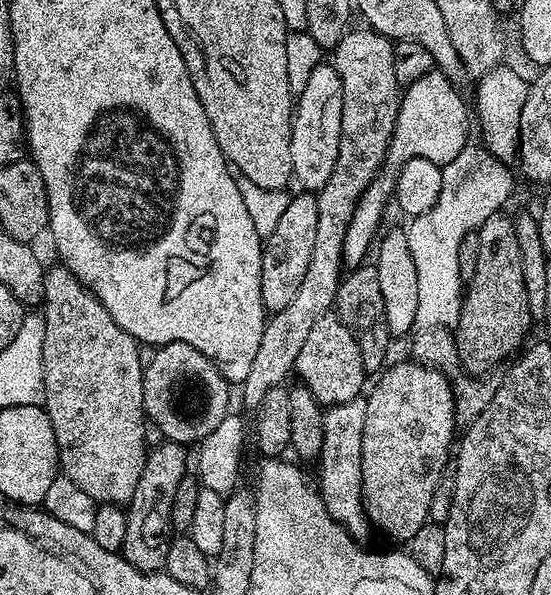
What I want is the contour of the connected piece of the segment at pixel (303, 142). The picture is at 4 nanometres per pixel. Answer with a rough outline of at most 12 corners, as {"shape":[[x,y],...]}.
{"shape":[[340,97],[295,101],[295,183],[319,193],[340,145]]}

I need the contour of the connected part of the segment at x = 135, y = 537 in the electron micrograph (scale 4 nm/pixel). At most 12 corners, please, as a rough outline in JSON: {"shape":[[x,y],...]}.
{"shape":[[151,449],[126,505],[122,555],[159,569],[173,539],[172,503],[189,449]]}

